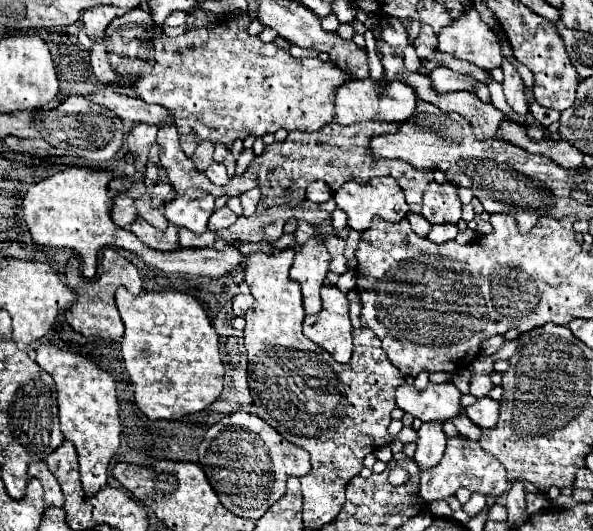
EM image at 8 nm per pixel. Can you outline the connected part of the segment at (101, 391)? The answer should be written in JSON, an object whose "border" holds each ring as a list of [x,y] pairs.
{"border":[[[52,344],[36,348],[36,362],[42,370],[54,376],[60,410],[60,430],[66,440],[76,446],[80,462],[80,480],[88,496],[106,486],[108,464],[120,446],[120,416],[116,380],[112,374],[100,370],[92,360],[82,354],[60,350]]]}

